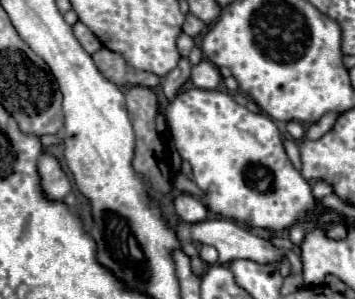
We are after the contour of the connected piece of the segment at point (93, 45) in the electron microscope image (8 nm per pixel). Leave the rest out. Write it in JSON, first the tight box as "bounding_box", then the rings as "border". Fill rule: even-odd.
{"bounding_box":[73,23,101,55],"border":[[[75,23],[73,25],[73,33],[75,33],[75,37],[77,37],[77,41],[81,43],[81,47],[89,53],[89,55],[93,55],[95,51],[99,51],[101,49],[101,43],[99,43],[99,39],[83,25],[83,23]]]}

